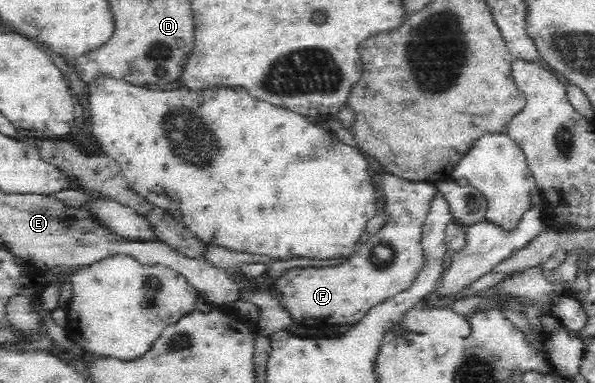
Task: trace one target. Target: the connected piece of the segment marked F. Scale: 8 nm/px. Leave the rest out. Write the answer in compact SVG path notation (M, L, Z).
M388 172L379 174L377 178L383 190L382 205L385 212L389 212L387 224L367 243L361 243L359 249L339 265L324 267L299 265L302 262L297 262L274 281L272 287L279 293L279 303L287 311L293 325L314 329L329 325L353 325L361 321L371 307L407 291L423 268L421 235L431 203L439 193L438 187L435 183L415 182Z

